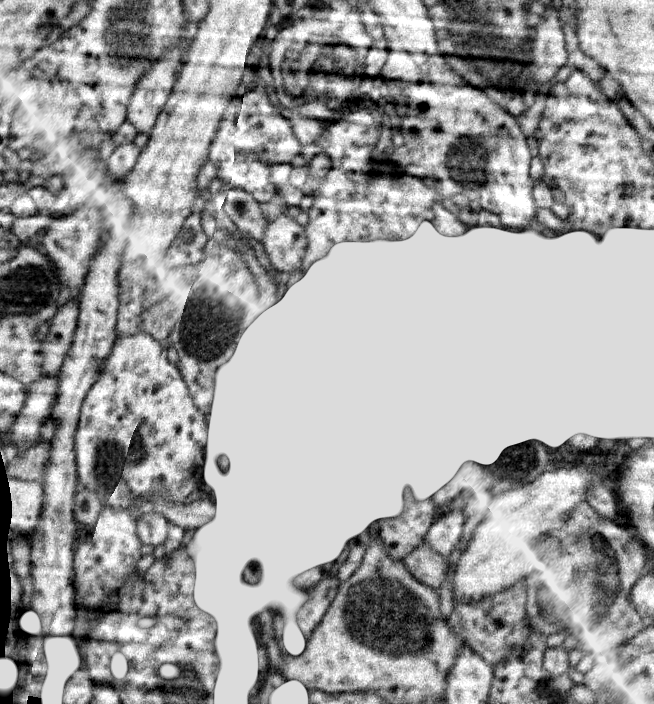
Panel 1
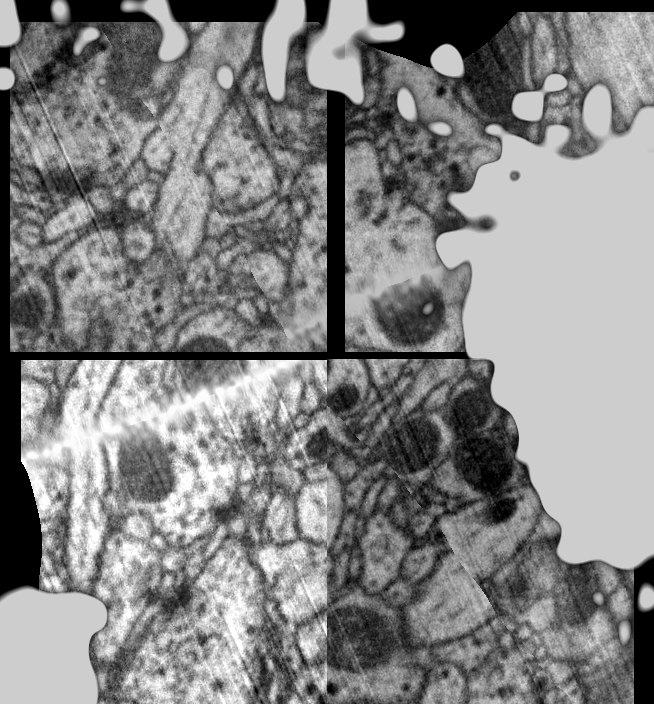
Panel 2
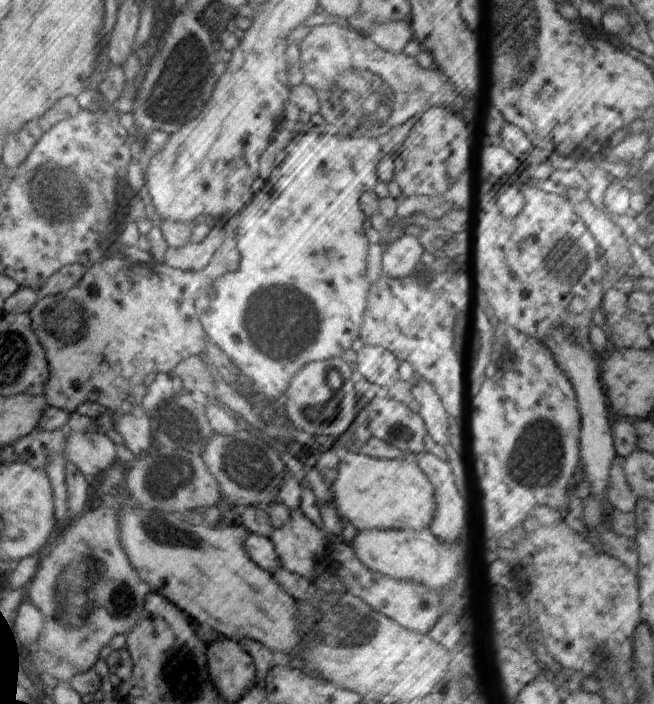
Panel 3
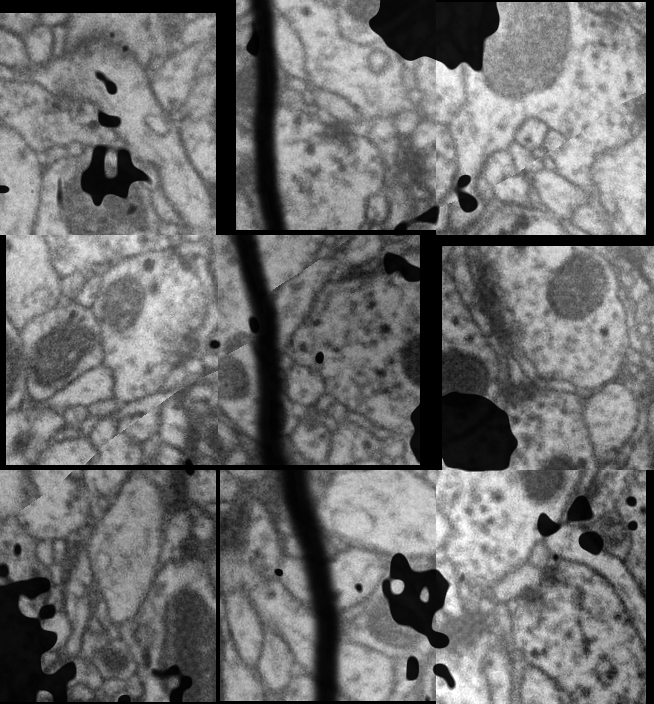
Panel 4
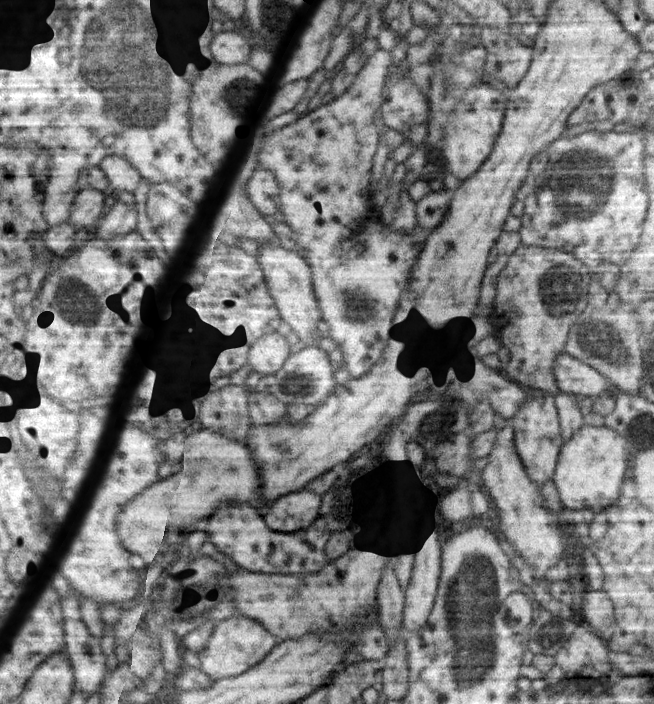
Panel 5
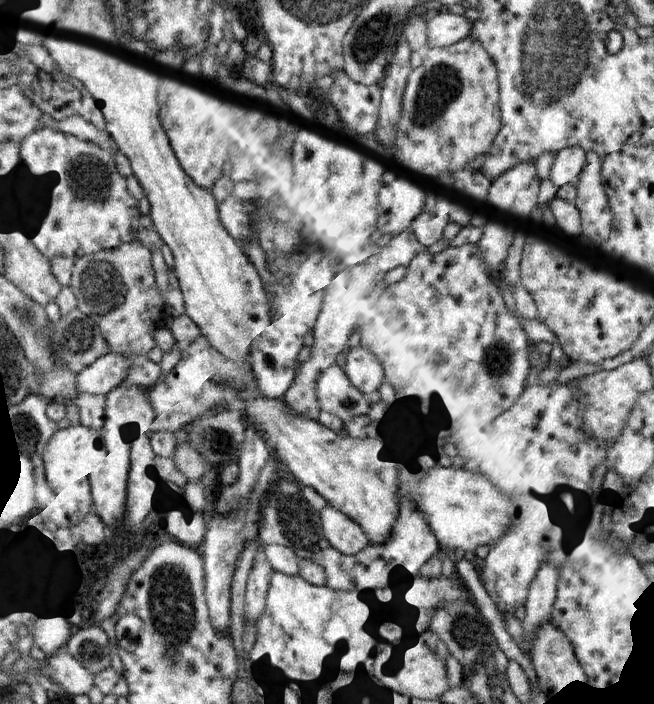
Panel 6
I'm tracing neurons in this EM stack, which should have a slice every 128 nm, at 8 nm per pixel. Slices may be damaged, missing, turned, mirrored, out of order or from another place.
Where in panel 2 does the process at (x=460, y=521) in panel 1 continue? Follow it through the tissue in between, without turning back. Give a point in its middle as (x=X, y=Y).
(x=418, y=565)

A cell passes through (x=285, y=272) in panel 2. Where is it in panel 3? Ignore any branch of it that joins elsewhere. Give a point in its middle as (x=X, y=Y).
(x=399, y=260)

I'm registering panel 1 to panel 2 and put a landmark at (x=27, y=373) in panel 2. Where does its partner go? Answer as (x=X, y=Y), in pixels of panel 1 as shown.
(x=10, y=370)

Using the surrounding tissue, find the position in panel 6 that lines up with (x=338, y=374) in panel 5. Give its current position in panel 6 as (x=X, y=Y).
(x=297, y=387)

